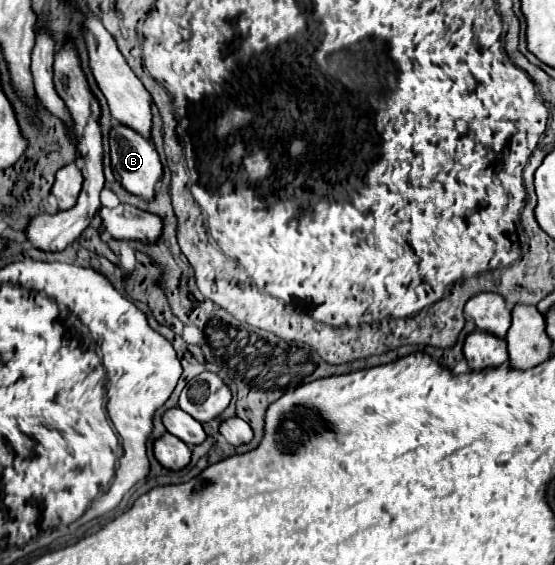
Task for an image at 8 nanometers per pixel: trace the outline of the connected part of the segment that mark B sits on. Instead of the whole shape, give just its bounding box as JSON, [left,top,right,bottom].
[109,121,163,201]

